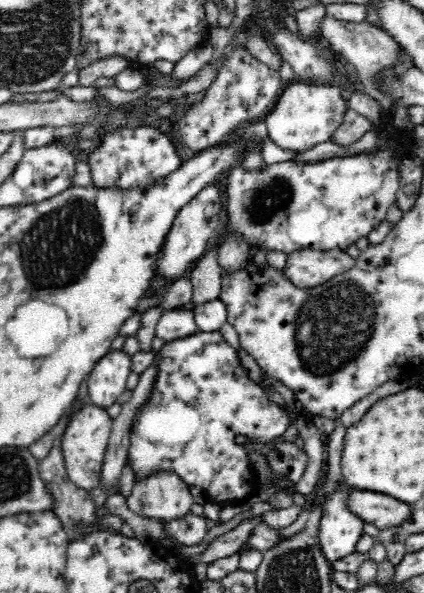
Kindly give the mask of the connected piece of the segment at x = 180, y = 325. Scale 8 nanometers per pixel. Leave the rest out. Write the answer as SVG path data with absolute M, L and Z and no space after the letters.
M174 309L162 313L158 323L156 323L155 337L158 340L170 342L192 333L198 333L197 331L191 310Z

